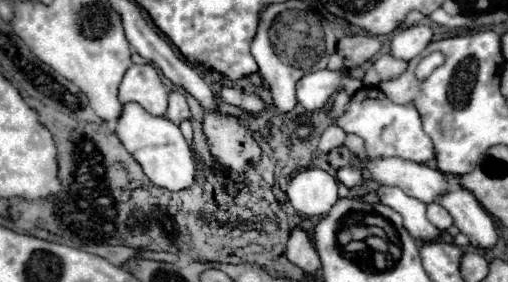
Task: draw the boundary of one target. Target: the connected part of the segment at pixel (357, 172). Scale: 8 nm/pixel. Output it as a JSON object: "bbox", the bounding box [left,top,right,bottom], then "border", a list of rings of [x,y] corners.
{"bbox":[337,166,363,188],"border":[[[341,166],[341,168],[337,170],[337,178],[339,178],[347,188],[351,188],[351,186],[355,186],[355,184],[359,184],[359,182],[363,180],[363,168],[361,168],[361,166]]]}

